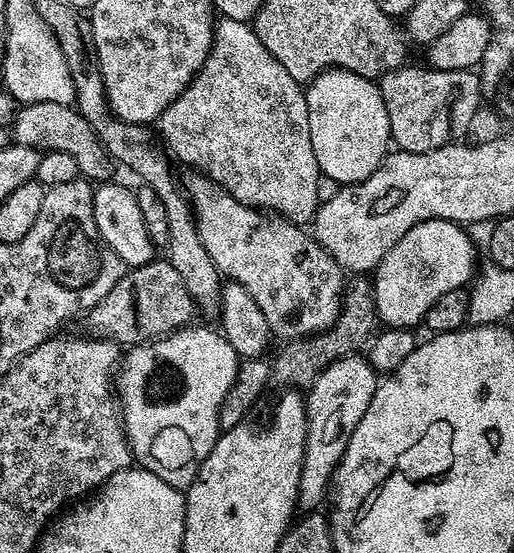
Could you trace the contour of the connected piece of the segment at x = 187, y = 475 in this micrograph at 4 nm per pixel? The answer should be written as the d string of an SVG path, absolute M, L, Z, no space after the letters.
M189 324L183 330L155 338L153 342L131 347L123 355L114 378L114 390L135 465L154 472L154 476L177 488L191 486L206 456L210 456L214 444L220 439L220 405L234 384L238 365L238 355L219 329L196 325Z

